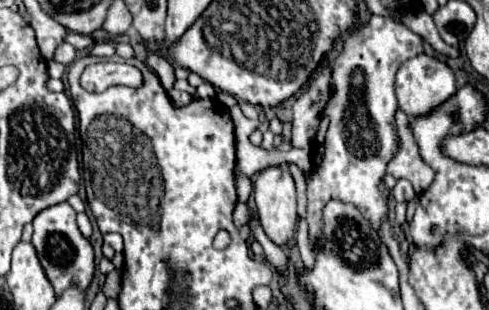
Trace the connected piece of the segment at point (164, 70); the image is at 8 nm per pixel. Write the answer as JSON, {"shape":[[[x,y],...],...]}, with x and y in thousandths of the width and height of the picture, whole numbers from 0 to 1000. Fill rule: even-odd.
{"shape":[[[307,168],[299,177],[299,210],[319,229],[319,242],[327,248],[331,281],[339,294],[348,294],[352,274],[356,274],[356,216],[352,216],[352,197],[344,197],[335,181],[323,181]]]}

